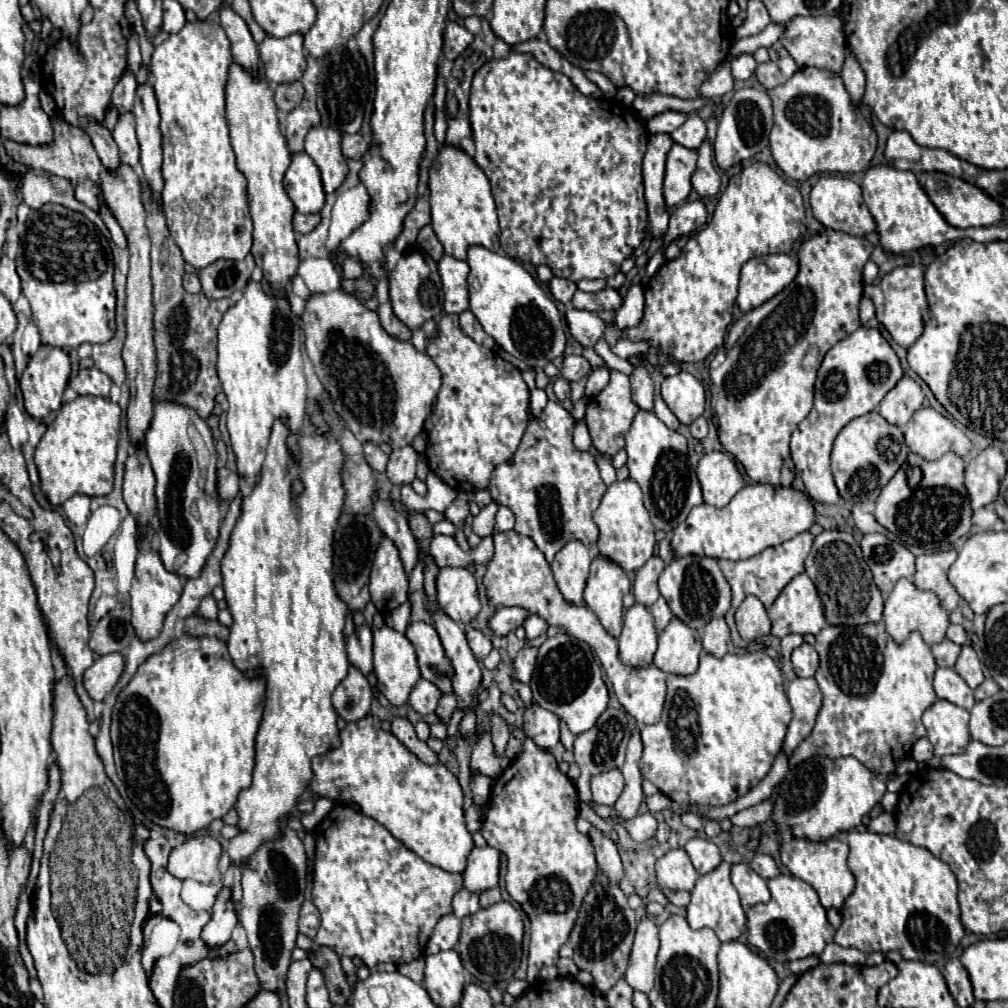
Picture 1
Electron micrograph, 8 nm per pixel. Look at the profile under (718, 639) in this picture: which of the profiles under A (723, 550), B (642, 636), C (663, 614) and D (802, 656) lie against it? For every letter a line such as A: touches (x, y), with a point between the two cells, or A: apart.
A: apart
B: apart
C: apart
D: apart

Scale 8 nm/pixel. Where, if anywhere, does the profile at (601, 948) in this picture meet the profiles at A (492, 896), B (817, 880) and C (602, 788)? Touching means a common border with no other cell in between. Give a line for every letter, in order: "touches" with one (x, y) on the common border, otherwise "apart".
A: apart
B: apart
C: apart

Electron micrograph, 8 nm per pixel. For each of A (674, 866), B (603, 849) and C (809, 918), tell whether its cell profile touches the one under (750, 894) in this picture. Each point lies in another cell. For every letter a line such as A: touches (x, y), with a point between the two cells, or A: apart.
A: apart
B: apart
C: touches (761, 902)

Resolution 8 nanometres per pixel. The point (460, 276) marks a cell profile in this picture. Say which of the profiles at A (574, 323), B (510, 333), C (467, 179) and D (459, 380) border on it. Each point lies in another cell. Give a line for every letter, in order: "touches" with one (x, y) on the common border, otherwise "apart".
A: apart
B: touches (467, 284)
C: touches (455, 257)
D: touches (451, 312)

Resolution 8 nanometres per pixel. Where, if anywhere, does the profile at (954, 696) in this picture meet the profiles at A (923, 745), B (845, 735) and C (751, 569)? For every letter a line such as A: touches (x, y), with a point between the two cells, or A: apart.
A: apart
B: touches (932, 684)
C: apart

